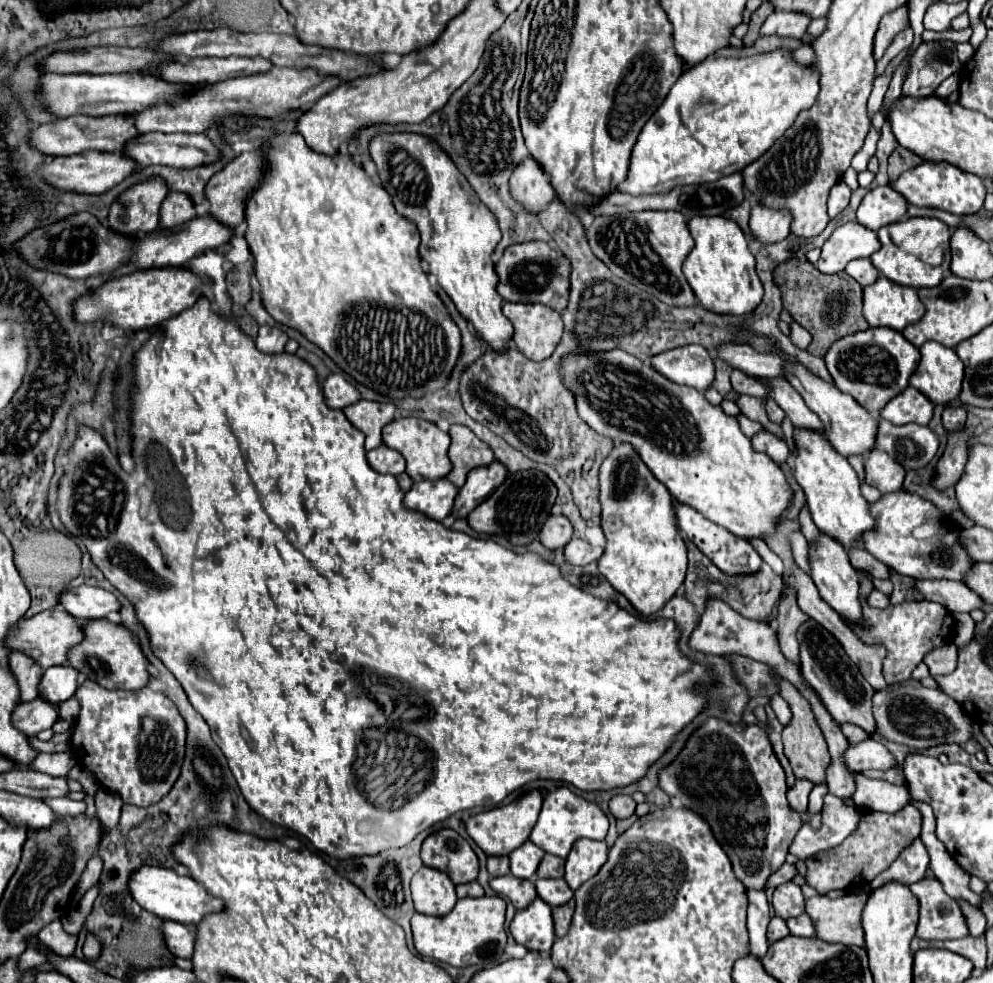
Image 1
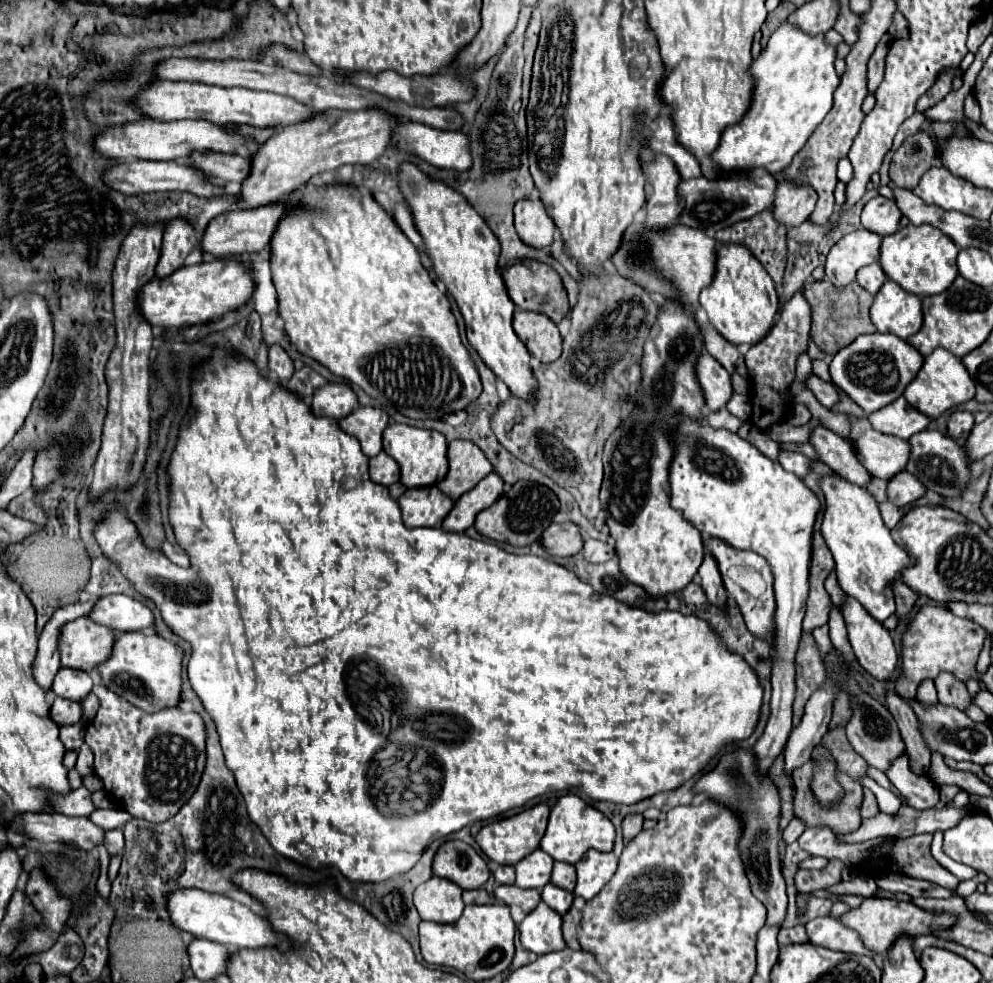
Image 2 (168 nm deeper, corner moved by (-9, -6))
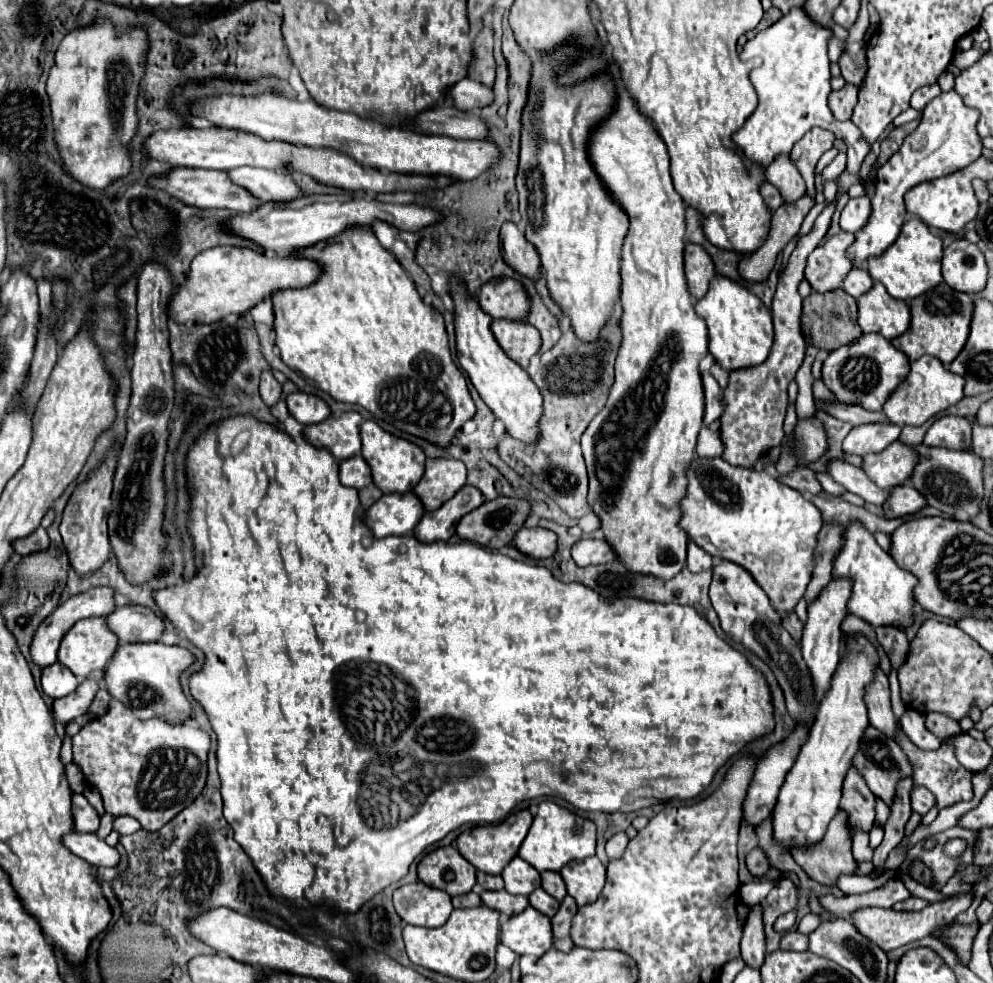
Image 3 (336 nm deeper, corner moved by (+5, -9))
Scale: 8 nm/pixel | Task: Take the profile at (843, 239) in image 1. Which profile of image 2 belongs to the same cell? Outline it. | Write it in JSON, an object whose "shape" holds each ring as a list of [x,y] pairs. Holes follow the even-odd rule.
{"shape":[[[857,229],[837,241],[825,263],[825,279],[835,287],[845,287],[855,281],[855,273],[871,263],[879,261],[881,237],[867,229]]]}

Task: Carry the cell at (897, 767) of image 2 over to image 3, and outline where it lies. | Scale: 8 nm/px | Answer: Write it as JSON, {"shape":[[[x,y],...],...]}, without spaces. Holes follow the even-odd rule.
{"shape":[[[915,786],[915,788],[913,788],[911,808],[913,808],[915,812],[919,812],[921,816],[925,816],[935,804],[937,804],[937,800],[935,800],[935,796],[933,796],[927,788],[921,788],[921,786]]]}

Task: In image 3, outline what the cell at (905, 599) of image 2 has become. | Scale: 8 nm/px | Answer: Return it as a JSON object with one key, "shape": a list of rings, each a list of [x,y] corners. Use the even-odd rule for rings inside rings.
{"shape":[[[879,626],[875,628],[877,634],[877,642],[883,646],[885,654],[891,660],[891,666],[897,670],[899,666],[903,666],[907,654],[909,654],[909,640],[905,636],[905,632],[897,630],[897,628],[889,628],[889,626]]]}

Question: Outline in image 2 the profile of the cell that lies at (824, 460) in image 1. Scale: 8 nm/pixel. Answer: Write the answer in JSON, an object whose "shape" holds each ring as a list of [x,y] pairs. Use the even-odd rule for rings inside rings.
{"shape":[[[839,473],[821,477],[819,485],[825,493],[821,535],[837,563],[839,585],[847,595],[855,597],[871,617],[885,621],[895,611],[891,581],[895,581],[913,559],[891,539],[891,533],[879,515],[877,501],[865,487],[847,481]]]}

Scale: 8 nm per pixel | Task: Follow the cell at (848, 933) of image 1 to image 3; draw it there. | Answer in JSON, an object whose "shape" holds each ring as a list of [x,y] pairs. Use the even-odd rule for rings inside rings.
{"shape":[[[967,890],[967,892],[953,894],[947,900],[933,902],[919,912],[895,912],[891,908],[861,908],[855,912],[855,926],[857,926],[857,930],[861,930],[863,936],[873,940],[873,944],[877,944],[881,950],[889,952],[899,946],[905,946],[909,942],[921,940],[921,938],[929,936],[935,928],[953,922],[961,912],[965,912],[971,906],[971,902],[973,902],[973,890]]]}

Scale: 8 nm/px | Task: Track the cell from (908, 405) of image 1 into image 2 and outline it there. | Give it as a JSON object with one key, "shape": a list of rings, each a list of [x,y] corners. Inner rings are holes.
{"shape":[[[899,397],[897,401],[887,405],[885,409],[875,411],[867,419],[881,433],[897,435],[901,439],[909,439],[911,435],[927,429],[931,423],[931,417],[927,417],[925,413],[921,413],[919,409],[909,405],[905,397]]]}

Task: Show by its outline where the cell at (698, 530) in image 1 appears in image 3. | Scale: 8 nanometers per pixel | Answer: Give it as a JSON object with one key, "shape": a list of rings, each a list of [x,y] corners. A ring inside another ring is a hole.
{"shape":[[[727,560],[713,568],[711,582],[711,604],[721,620],[721,628],[735,642],[741,642],[745,648],[753,650],[759,658],[763,658],[777,676],[779,686],[783,688],[787,710],[797,724],[811,726],[815,722],[817,704],[815,704],[815,686],[809,676],[809,668],[801,656],[801,646],[795,642],[789,632],[781,626],[781,616],[771,606],[769,598],[763,594],[761,586],[745,572],[737,568],[737,564],[729,564]]]}

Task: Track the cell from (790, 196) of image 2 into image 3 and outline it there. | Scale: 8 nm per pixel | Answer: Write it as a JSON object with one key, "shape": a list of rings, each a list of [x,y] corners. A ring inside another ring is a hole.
{"shape":[[[779,154],[773,164],[765,170],[767,180],[779,188],[779,192],[785,196],[785,202],[793,202],[805,194],[805,180],[801,178],[799,170],[791,162],[789,154]]]}

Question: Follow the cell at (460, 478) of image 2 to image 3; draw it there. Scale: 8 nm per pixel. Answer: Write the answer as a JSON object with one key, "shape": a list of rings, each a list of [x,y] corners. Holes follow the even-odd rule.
{"shape":[[[433,458],[425,462],[425,472],[413,492],[423,502],[427,512],[437,510],[443,502],[447,502],[461,486],[467,482],[465,464],[459,460]]]}

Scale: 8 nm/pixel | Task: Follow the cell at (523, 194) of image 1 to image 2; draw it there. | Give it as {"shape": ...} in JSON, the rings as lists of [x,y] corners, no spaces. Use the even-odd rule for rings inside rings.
{"shape":[[[519,199],[515,203],[515,227],[527,245],[549,247],[555,237],[555,223],[541,199]]]}

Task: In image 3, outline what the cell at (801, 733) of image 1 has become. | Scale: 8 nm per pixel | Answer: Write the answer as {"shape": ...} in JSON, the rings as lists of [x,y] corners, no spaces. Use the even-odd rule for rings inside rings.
{"shape":[[[841,814],[831,820],[821,844],[815,844],[809,850],[797,848],[793,858],[811,880],[823,886],[837,886],[839,876],[857,874],[857,862],[851,854],[849,828],[845,828]]]}

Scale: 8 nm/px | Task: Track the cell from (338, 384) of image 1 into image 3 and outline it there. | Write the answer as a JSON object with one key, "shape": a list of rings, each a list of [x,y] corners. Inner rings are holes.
{"shape":[[[291,392],[285,402],[287,402],[287,408],[289,408],[289,414],[295,420],[299,420],[303,426],[305,424],[317,424],[317,422],[327,420],[331,416],[329,406],[313,394]]]}

